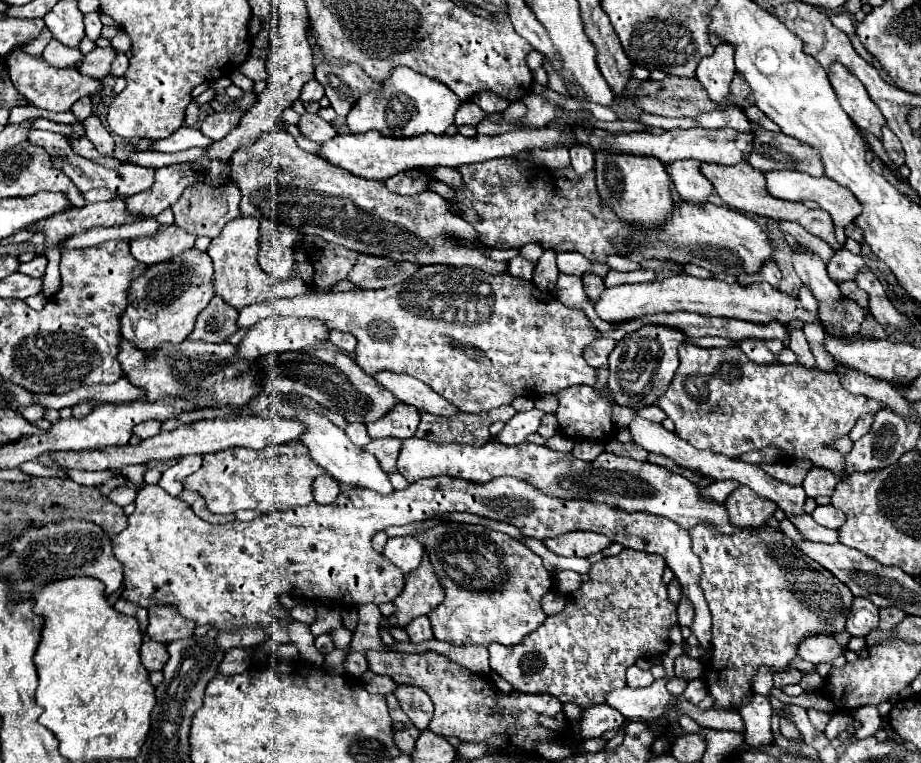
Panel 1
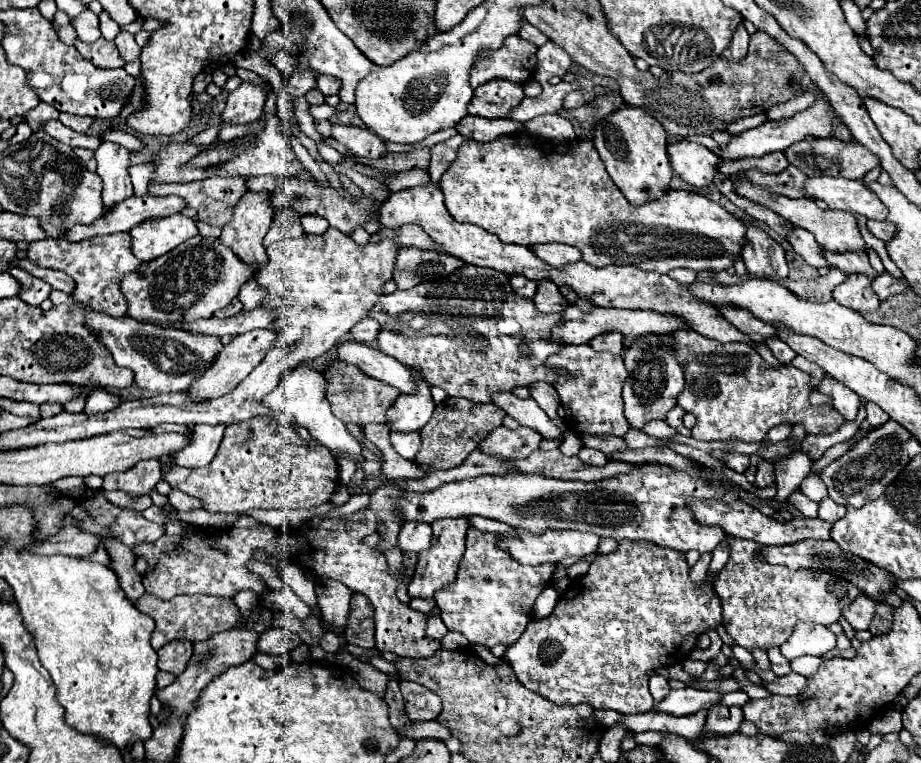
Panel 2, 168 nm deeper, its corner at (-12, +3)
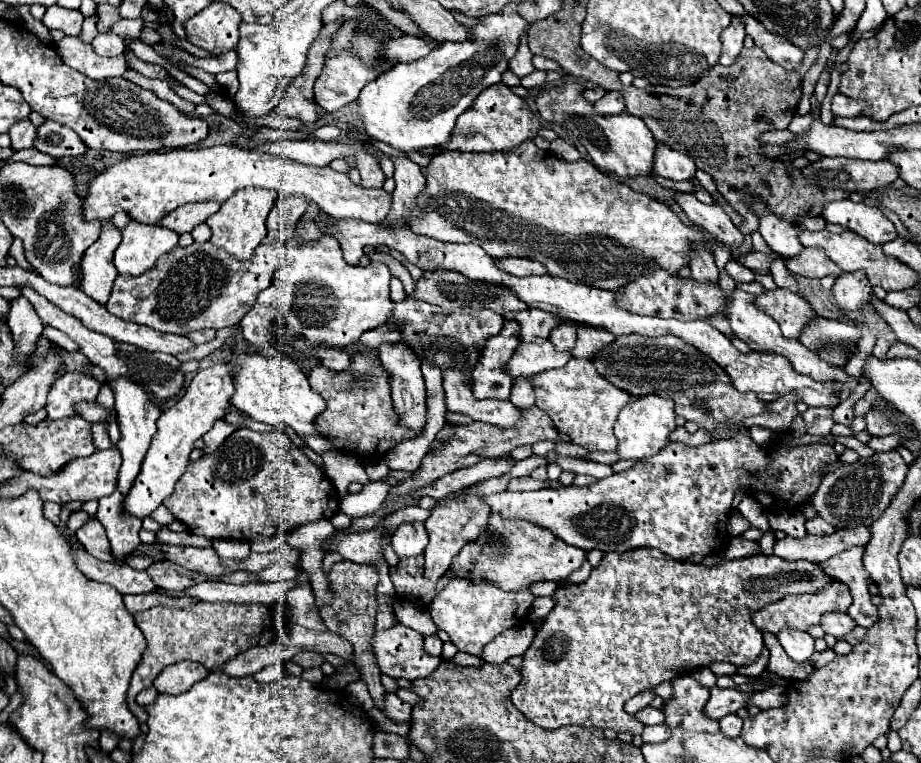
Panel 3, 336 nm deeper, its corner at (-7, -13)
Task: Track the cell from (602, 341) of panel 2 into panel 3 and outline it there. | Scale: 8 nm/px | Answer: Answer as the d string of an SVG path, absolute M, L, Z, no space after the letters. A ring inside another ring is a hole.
M578 326L578 340L574 346L574 356L576 358L588 358L592 360L600 350L604 350L610 342L614 342L614 334L610 332L602 332L596 328L586 328L586 326Z

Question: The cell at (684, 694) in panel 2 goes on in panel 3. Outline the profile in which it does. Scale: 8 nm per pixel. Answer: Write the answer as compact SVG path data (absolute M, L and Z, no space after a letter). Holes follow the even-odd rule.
M714 686L710 700L704 706L704 714L712 720L720 720L726 714L734 714L738 708L744 708L746 702L748 702L748 696L738 690Z

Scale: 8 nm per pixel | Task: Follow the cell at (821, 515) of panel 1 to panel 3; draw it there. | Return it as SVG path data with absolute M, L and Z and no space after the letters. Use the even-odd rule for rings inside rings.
M816 516L816 518L812 518L812 520L806 522L806 532L808 532L808 534L824 536L824 534L830 534L830 532L834 532L834 530L836 530L836 528L834 528L832 524L828 524L822 516Z

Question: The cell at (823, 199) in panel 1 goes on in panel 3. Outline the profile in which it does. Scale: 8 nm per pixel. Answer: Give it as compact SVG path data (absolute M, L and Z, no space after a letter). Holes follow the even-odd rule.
M848 198L824 204L822 218L832 224L842 224L848 230L864 236L872 244L884 244L896 238L894 224L874 206L852 202Z

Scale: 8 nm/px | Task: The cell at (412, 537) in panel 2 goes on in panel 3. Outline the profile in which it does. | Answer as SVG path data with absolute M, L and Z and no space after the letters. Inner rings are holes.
M400 524L392 536L392 548L394 552L402 556L420 556L428 544L428 534L424 530L424 524Z

